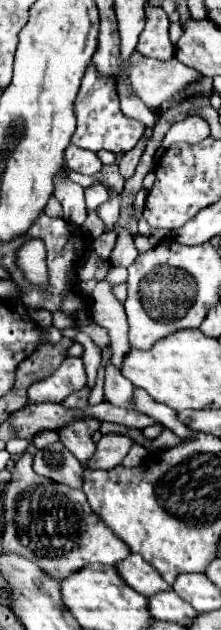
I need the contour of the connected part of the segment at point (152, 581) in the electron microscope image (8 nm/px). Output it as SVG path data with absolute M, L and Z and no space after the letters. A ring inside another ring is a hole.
M131 553L125 561L121 561L117 565L117 569L119 569L121 577L125 579L125 583L145 597L153 597L161 591L173 589L169 583L163 581L163 577L157 573L157 569L153 569L153 565L145 563L143 557L139 557L135 553Z

